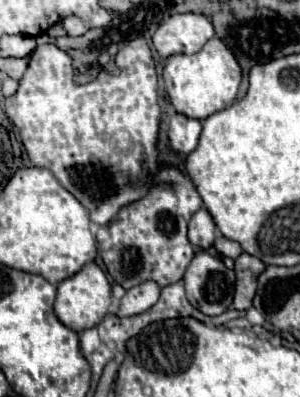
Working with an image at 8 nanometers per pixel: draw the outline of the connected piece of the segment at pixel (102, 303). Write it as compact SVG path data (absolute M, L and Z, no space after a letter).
M87 264L83 266L75 276L63 280L57 286L57 298L55 298L55 316L67 326L73 328L75 332L83 332L87 328L99 326L101 320L105 318L107 310L111 304L111 286L107 276L97 264Z

